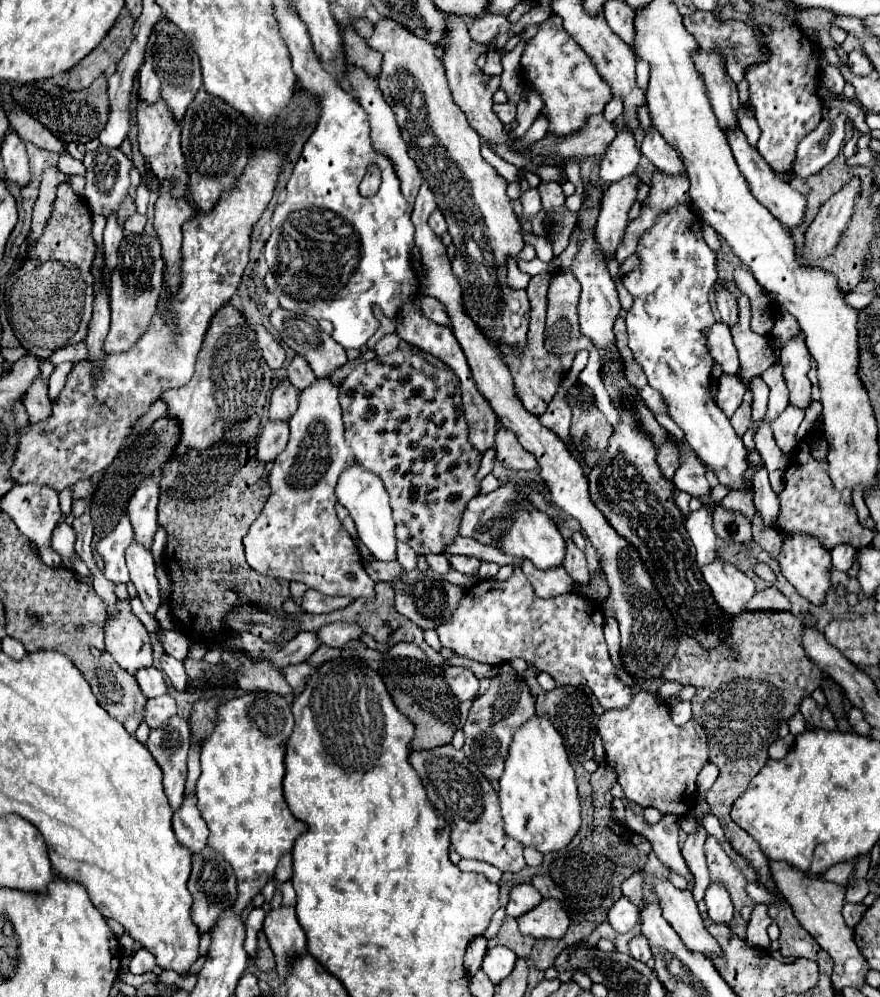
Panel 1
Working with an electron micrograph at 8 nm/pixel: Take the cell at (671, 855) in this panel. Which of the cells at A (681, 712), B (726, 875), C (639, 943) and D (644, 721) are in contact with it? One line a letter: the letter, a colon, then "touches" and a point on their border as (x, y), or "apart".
A: apart
B: apart
C: apart
D: touches (673, 815)

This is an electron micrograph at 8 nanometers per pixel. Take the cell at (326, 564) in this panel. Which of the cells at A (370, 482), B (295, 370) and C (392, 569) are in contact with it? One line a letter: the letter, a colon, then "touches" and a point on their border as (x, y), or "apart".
A: touches (337, 480)
B: touches (309, 384)
C: touches (368, 574)

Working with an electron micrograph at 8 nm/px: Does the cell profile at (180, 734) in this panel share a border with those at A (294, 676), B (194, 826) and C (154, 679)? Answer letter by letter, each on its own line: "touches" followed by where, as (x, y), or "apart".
A: apart
B: touches (181, 802)
C: apart

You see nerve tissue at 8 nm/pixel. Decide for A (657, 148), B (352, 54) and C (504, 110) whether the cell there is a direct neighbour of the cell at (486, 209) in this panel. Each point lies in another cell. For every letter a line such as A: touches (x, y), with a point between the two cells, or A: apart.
A: apart
B: touches (380, 54)
C: apart

